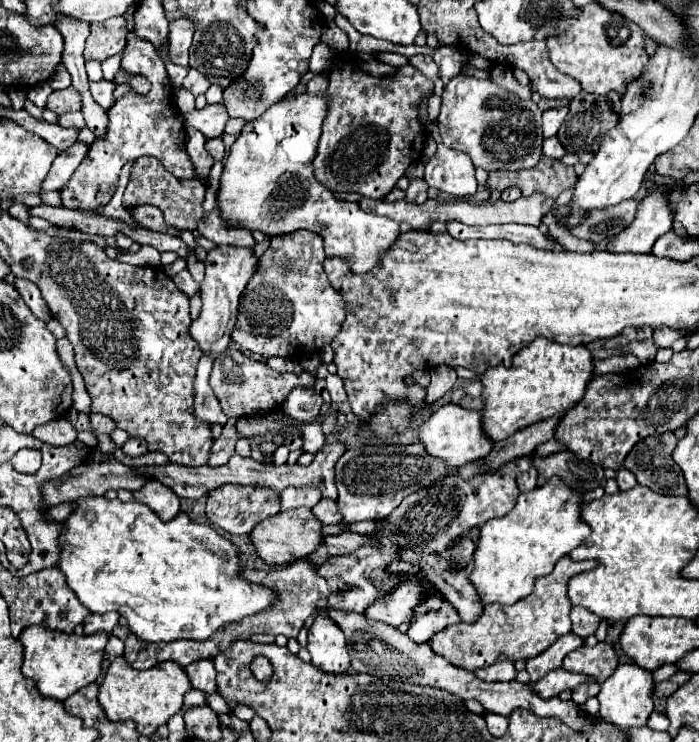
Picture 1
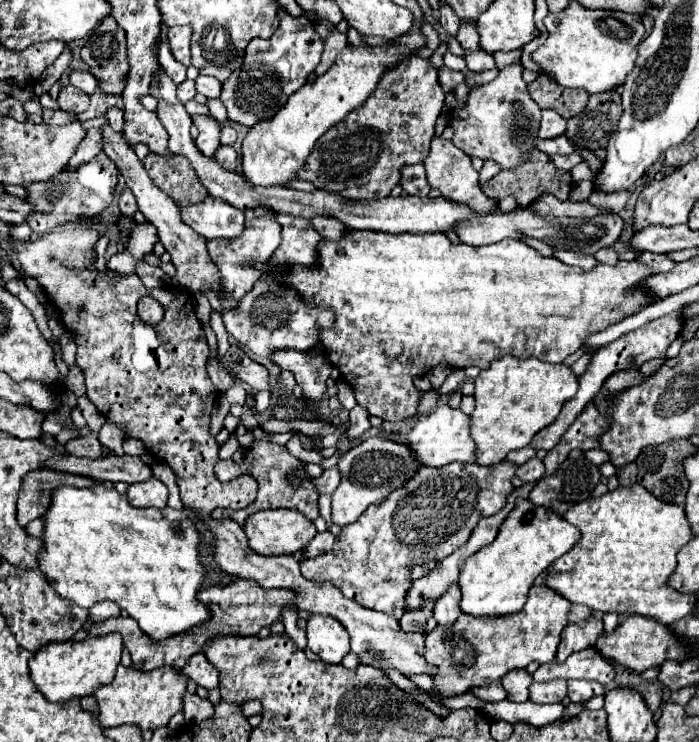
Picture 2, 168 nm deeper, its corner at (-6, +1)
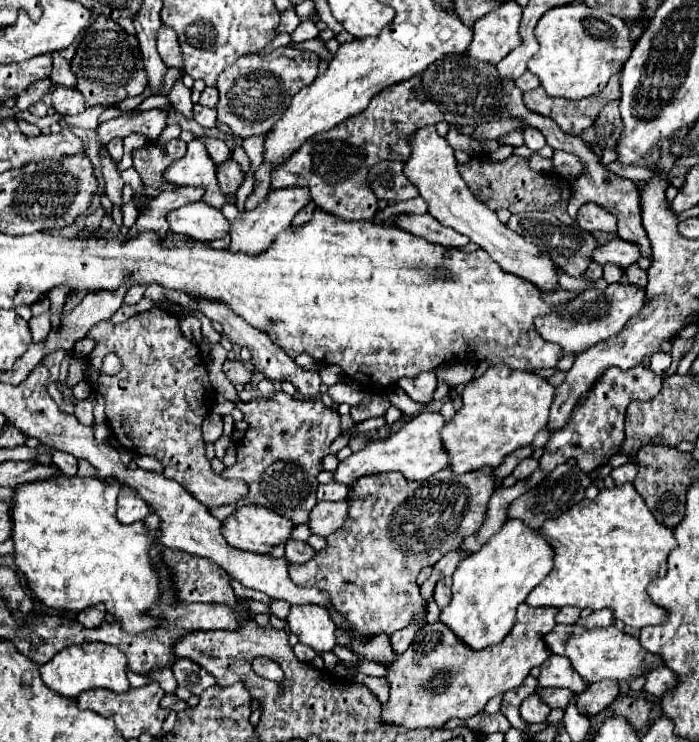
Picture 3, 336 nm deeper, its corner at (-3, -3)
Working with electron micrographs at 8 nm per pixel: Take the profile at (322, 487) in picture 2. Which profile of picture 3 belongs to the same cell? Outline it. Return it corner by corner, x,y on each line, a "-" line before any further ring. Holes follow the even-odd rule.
423,410
419,416
411,418
399,432
391,434
387,440
371,442
361,452
355,452
347,460
343,460
333,472
333,480
351,488
351,484
365,474
379,474
391,470
401,472
407,480
425,480
431,474
449,466
449,454
445,454
445,446
441,444
441,428
445,424
447,422
439,412

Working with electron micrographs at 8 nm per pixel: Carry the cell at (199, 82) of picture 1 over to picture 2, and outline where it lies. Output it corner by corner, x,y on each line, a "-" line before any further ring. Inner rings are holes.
198,76
196,78
196,90
200,94
204,94
208,100
210,98
220,98
222,84
216,78
212,78
212,76

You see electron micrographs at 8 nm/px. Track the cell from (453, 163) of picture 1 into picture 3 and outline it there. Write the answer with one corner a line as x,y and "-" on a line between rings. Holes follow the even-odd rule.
435,126
421,128
411,140
411,148
413,154
405,162
405,176
419,188
421,198
429,204
431,216
435,216
441,224
451,226
457,232
469,236
471,242
481,246
505,272
517,274
545,292
553,292
557,288
555,264
549,260
549,256
545,256
535,244
525,242
521,236
505,228
505,224
499,222
497,214
469,192
465,180
457,170
455,150
447,144
443,136
437,134

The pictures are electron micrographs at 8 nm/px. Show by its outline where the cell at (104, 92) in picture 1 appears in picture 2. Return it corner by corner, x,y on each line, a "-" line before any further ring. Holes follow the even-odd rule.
72,72
70,74
70,84
72,86
80,86
86,94
92,94
96,88
98,88
98,84
96,84
96,78
90,74
90,72

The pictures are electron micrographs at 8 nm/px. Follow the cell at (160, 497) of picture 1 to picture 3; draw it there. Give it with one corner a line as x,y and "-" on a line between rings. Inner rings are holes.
123,488
117,498
117,518
123,524
145,520
153,510
131,488

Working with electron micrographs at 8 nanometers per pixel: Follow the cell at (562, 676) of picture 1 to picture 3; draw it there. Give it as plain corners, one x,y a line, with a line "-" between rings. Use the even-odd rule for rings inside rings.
533,692
533,696
529,696
523,704
521,704
521,718
529,724
539,724
539,722
545,722
547,716
549,716
551,708
547,704
541,702
541,694
539,692

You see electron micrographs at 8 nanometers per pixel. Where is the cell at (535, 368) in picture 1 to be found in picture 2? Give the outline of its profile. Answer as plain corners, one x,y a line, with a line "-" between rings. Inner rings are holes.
502,356
474,380
476,408
470,414
470,432
476,442
476,464
500,464
508,452
524,448
534,434
550,426
566,400
578,390
578,378
566,364
544,364
536,358
516,360

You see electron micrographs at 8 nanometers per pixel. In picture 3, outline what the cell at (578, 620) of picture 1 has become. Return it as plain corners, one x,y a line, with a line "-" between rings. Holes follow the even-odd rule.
565,606
559,610
555,620
557,620
557,624
575,624
579,620
579,610
573,606

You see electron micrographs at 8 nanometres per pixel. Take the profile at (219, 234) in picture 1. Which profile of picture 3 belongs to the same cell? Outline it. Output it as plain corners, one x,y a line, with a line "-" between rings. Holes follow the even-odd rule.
203,200
169,212
167,222
171,232
187,234
199,242
211,242
229,234
229,220

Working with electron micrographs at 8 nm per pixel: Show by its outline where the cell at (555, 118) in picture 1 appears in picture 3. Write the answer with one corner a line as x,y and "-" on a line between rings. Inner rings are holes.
527,128
525,130
525,146
531,148
531,150
539,150
543,148
547,142
545,142
545,136
541,136
541,132
537,132
535,128

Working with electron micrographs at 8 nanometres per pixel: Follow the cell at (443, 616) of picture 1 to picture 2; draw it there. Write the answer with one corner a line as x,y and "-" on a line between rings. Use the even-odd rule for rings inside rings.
452,584
442,596
440,600
436,600
436,606
434,606
434,618
440,626
444,624
452,624
452,620
456,620
462,612
458,608
460,604
460,588
458,584

